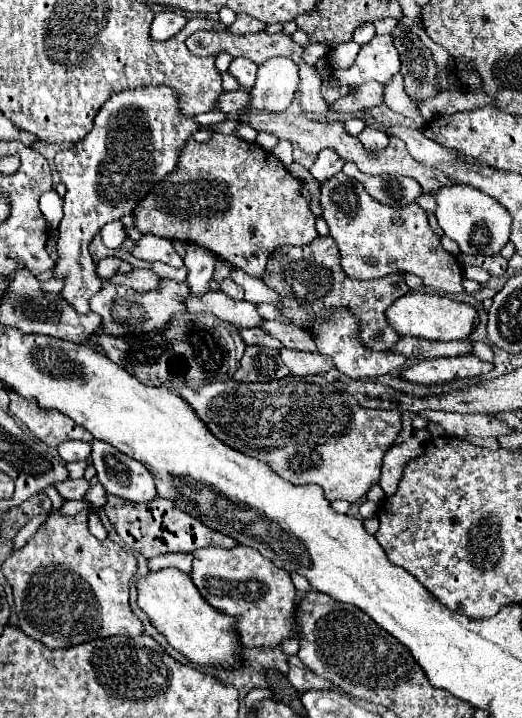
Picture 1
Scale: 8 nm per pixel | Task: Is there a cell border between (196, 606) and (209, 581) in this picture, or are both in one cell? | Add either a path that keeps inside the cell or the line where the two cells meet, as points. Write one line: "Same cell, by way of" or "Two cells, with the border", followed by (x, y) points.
Two cells, with the border (190, 574), (192, 583), (198, 589), (199, 594), (219, 614), (231, 615), (231, 618), (235, 619), (235, 634), (241, 648)

